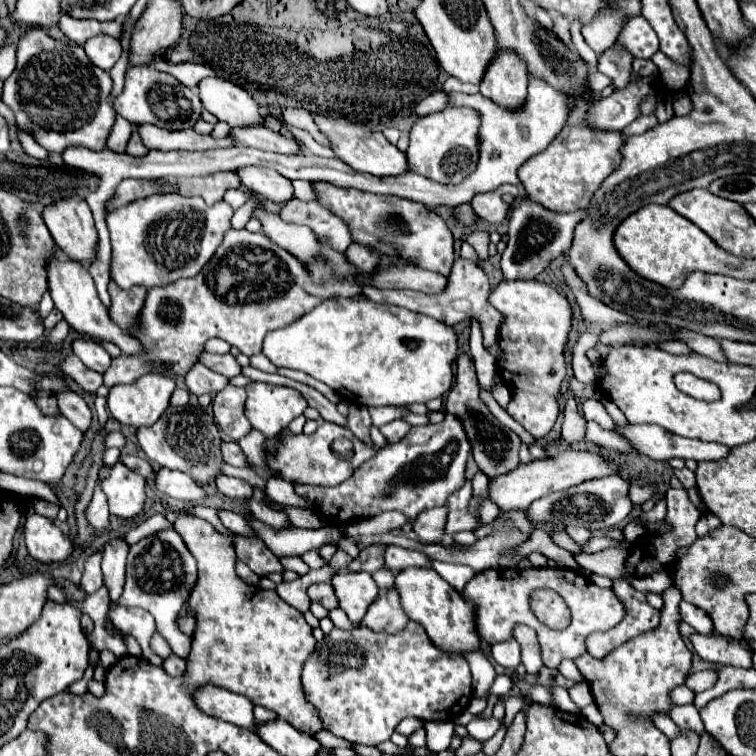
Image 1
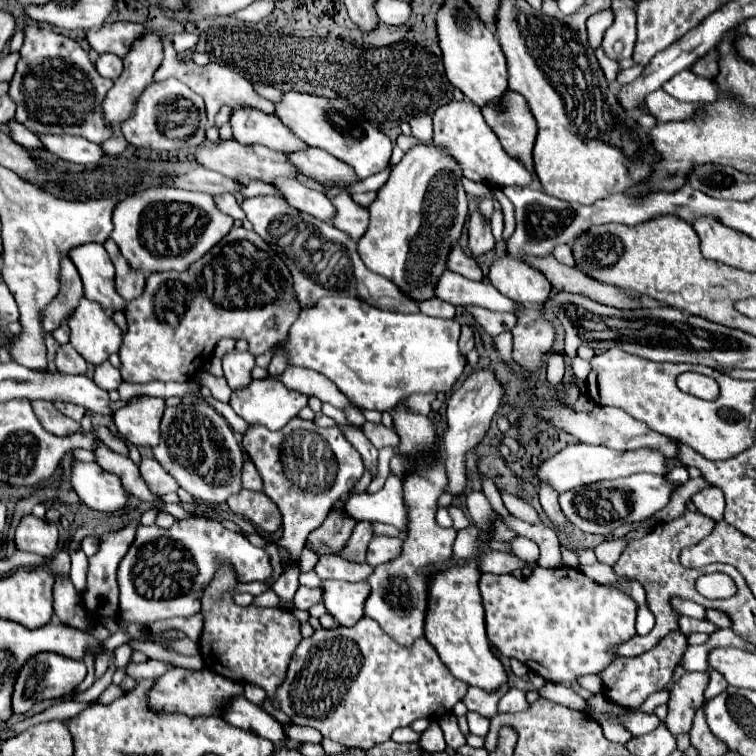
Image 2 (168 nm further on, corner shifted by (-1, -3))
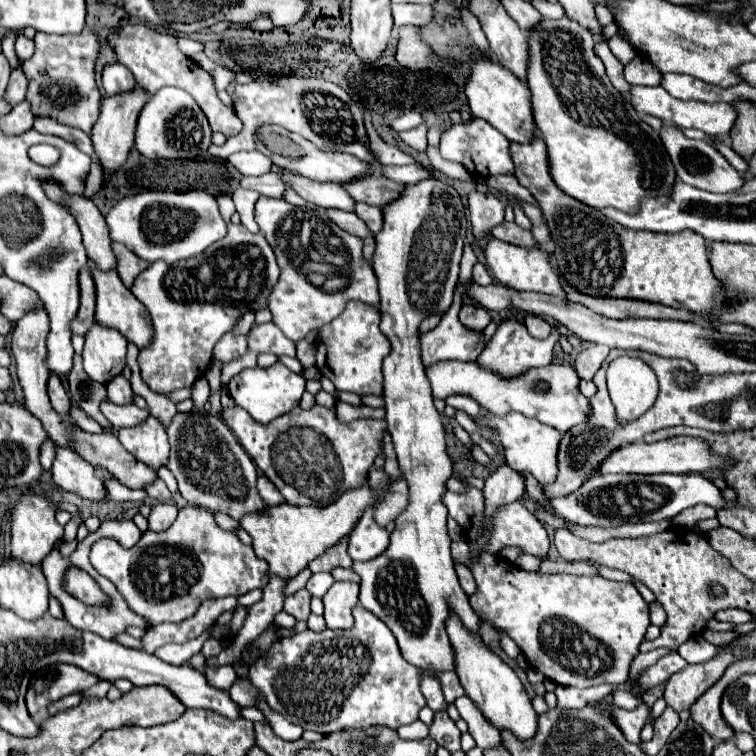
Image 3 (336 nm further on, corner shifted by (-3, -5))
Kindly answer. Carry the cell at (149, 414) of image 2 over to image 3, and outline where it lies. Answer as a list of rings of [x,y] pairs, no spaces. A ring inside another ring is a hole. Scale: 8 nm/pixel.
[[[148,416],[146,424],[138,424],[138,428],[120,428],[118,440],[140,462],[146,462],[154,468],[160,468],[168,458],[170,446],[164,424],[154,416]]]

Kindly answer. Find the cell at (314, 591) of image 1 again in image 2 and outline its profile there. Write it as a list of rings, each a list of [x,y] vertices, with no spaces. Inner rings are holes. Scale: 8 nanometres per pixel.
[[[300,586],[296,596],[294,596],[294,608],[298,610],[308,610],[310,606],[318,604],[320,602],[320,590],[322,588],[306,588],[306,586]]]

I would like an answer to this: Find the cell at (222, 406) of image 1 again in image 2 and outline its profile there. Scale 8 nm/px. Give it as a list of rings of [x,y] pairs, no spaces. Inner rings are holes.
[[[234,348],[222,356],[222,366],[224,366],[224,376],[228,380],[228,386],[232,390],[238,390],[240,386],[252,380],[250,372],[254,368],[254,356],[248,350],[240,352]]]

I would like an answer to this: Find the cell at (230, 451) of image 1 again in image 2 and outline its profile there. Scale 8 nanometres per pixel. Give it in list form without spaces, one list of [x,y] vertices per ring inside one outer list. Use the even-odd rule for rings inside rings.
[[[246,460],[246,464],[244,464],[244,488],[256,490],[256,492],[264,490],[262,476],[258,474],[258,470],[256,470],[256,466],[254,466],[252,460]]]

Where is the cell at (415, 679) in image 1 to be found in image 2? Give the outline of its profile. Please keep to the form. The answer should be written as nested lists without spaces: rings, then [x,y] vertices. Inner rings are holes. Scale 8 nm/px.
[[[362,616],[350,628],[320,628],[314,630],[310,638],[302,638],[274,698],[292,724],[316,728],[324,738],[340,742],[346,748],[372,748],[390,740],[390,734],[396,728],[410,726],[422,716],[440,718],[448,714],[452,706],[464,698],[466,690],[468,684],[452,676],[428,640],[420,638],[416,640],[416,646],[404,650],[372,618]]]

